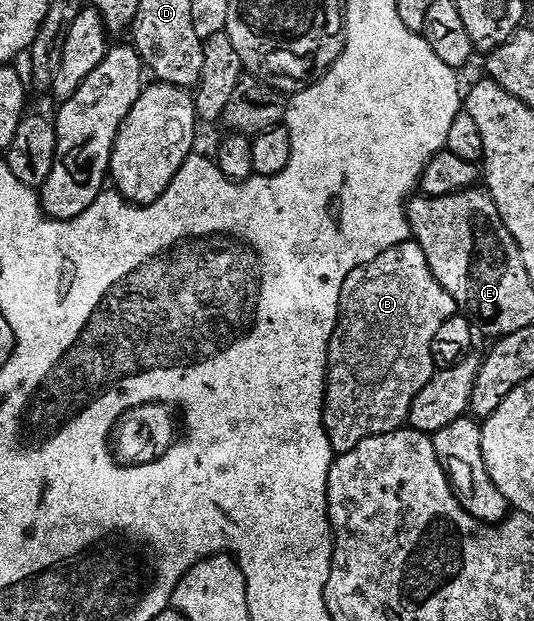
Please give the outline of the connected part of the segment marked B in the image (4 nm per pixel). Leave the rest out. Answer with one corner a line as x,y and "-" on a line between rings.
413,239
384,251
384,255
376,255
376,259
372,259
372,263
364,263
364,267
356,267
356,271
352,271
352,275
348,275
348,279
344,279
344,287
340,291
340,303
338,304
338,326
334,329
328,351
326,402
322,412
322,422
335,454
352,451
369,437
394,433
409,422
412,403
416,399
416,395
420,395
420,391
424,391
424,387
428,387
428,383
436,372
434,352
432,351
436,331
440,331
440,327
444,327
444,323
448,323
448,319
455,317
458,312
457,303
452,299
452,295
448,295
448,291
444,291
444,287
440,287
436,275
432,275
432,271
428,267
428,259
424,259
424,251
420,251
417,241

